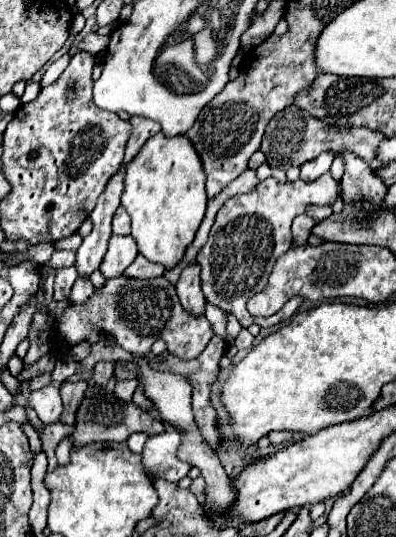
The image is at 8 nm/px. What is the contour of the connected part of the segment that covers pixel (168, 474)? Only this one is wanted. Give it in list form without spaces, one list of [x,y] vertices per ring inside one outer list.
[[[175,429],[149,437],[143,447],[145,471],[165,481],[173,483],[181,481],[191,471],[191,465],[177,457],[179,445],[181,445],[181,435]]]

